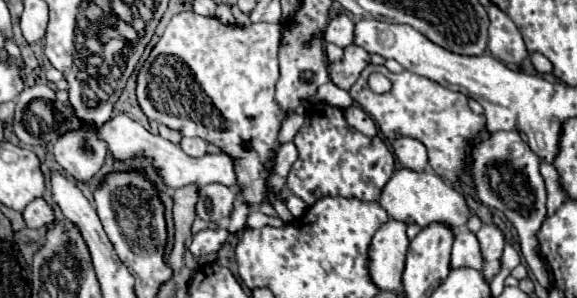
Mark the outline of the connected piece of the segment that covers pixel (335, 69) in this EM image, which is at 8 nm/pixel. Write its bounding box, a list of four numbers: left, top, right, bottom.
[328,44,370,90]

